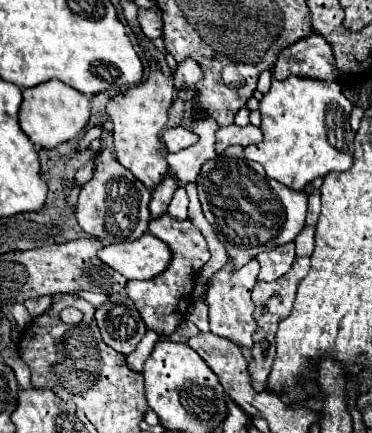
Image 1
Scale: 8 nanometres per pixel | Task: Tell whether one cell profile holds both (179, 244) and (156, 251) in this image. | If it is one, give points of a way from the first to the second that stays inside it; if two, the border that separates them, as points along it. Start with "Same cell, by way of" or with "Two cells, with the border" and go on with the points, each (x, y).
Two cells, with the border (129, 281), (154, 278), (154, 276), (161, 274), (170, 263), (171, 252), (168, 245), (147, 231)

